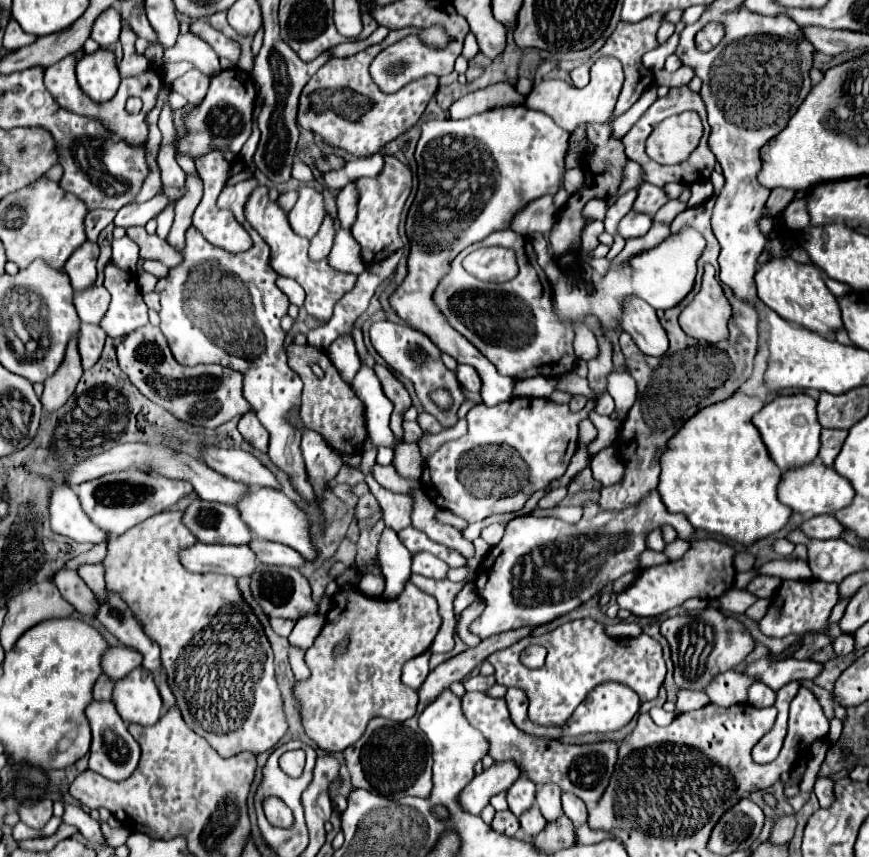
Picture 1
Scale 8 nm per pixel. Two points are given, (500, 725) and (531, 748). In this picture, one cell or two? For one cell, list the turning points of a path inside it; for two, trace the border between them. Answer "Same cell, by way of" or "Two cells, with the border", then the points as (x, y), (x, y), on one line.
Same cell, by way of (514, 739)

